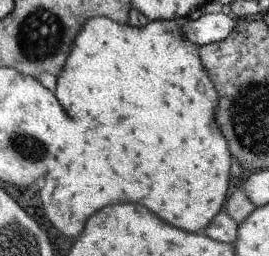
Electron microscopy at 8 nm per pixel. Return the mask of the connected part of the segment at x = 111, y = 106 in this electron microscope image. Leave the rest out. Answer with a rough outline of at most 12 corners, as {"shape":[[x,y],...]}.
{"shape":[[189,16],[93,17],[54,93],[99,144],[45,176],[65,236],[119,202],[187,232],[231,154]]}

